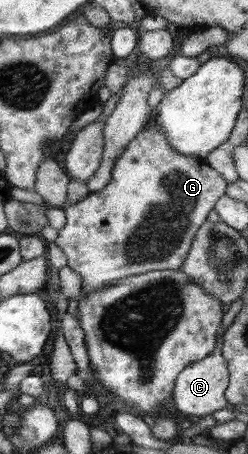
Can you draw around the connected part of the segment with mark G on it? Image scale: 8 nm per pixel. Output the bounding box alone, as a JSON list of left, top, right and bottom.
[53,119,228,297]

